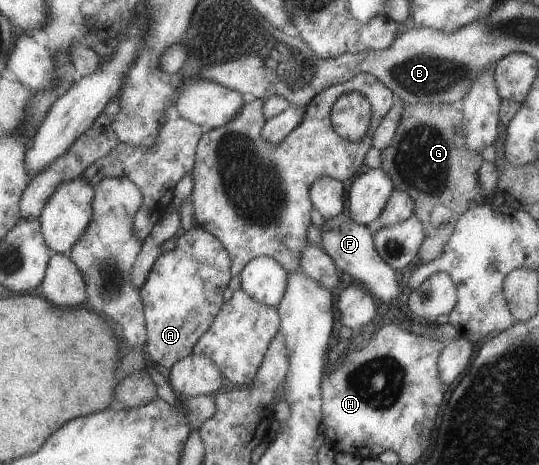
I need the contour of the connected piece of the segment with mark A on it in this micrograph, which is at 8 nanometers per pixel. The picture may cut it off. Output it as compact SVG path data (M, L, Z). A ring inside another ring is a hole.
M195 226L184 233L177 240L174 250L166 251L158 258L148 275L146 284L141 288L149 332L146 346L151 355L150 363L163 372L169 373L178 361L194 352L196 343L210 330L224 306L224 292L228 290L233 276L232 265L225 244L222 244L222 241L214 236L214 233L208 232L200 226Z

